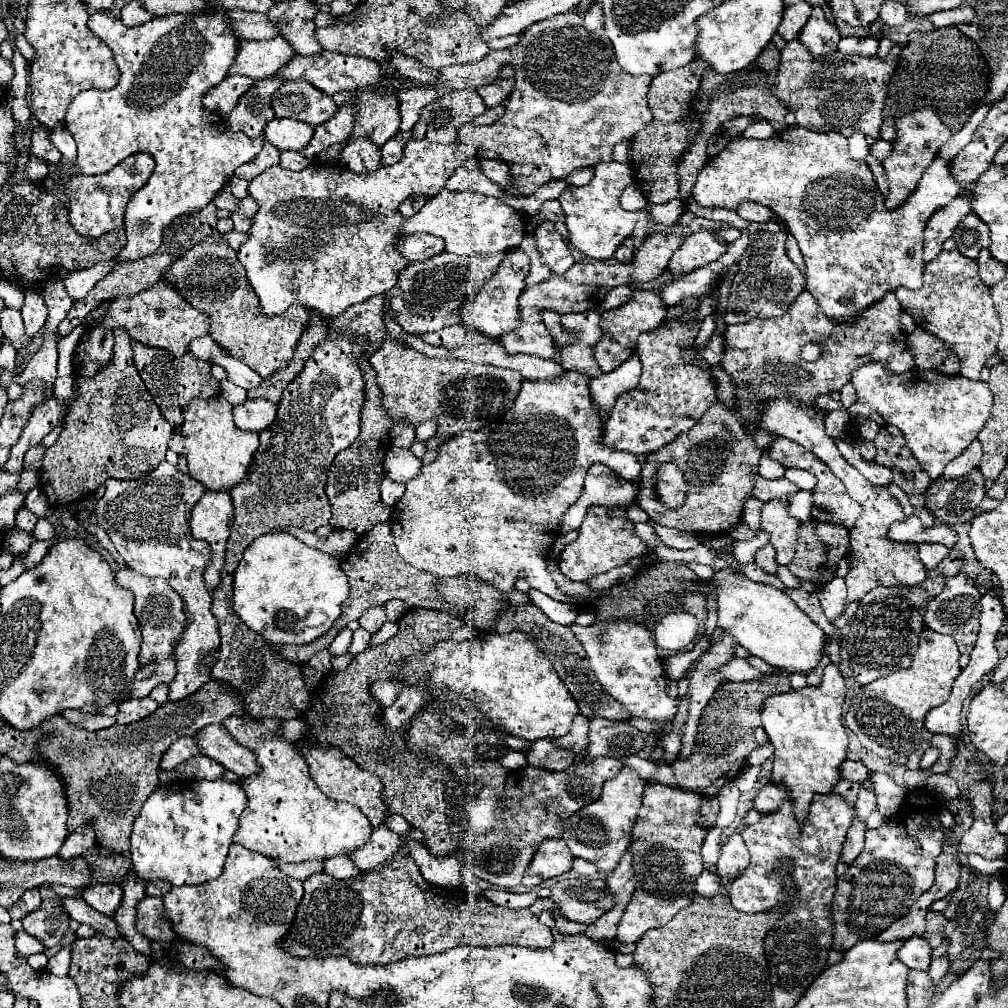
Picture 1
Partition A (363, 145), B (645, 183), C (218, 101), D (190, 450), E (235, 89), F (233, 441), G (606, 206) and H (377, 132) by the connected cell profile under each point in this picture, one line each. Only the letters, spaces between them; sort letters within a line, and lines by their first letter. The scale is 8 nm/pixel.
A
B
C E
D F
G
H

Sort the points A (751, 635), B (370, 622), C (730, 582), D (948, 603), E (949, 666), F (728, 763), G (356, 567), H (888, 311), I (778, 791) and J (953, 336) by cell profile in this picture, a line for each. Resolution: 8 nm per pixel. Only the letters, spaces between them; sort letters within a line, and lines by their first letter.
A C
B
D
E
F
G
H
I
J

